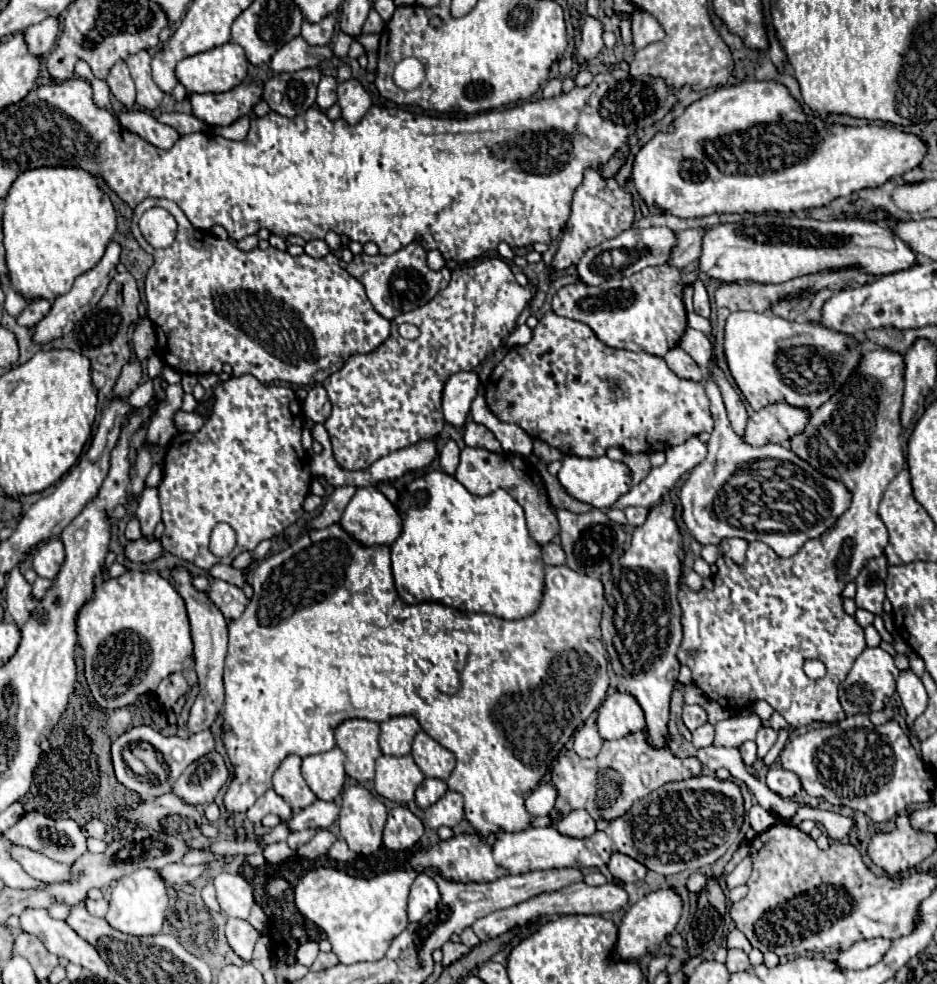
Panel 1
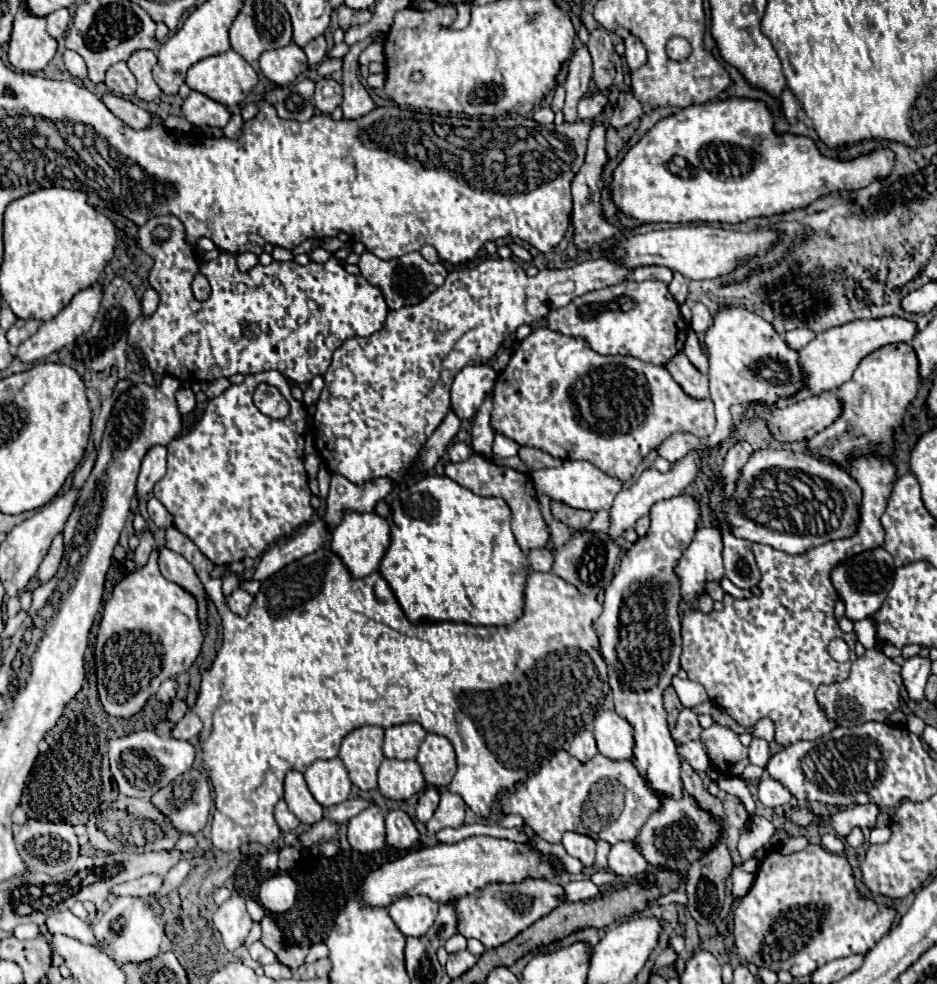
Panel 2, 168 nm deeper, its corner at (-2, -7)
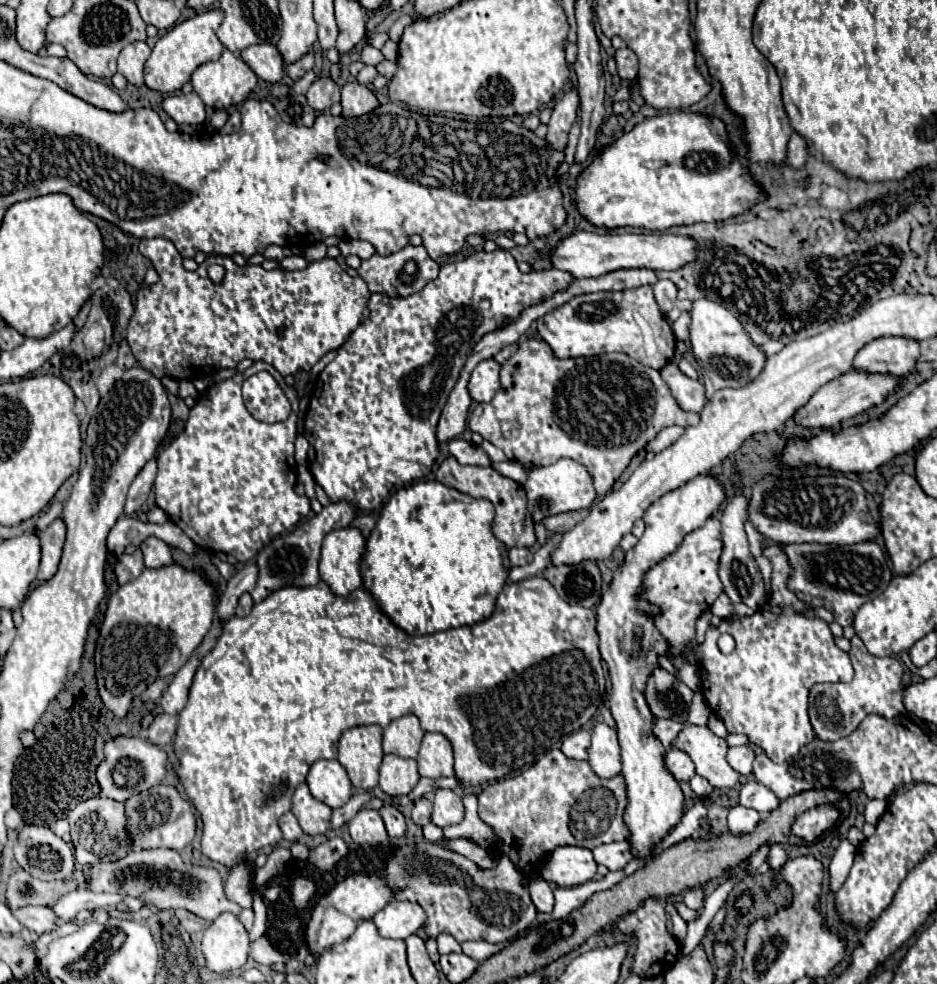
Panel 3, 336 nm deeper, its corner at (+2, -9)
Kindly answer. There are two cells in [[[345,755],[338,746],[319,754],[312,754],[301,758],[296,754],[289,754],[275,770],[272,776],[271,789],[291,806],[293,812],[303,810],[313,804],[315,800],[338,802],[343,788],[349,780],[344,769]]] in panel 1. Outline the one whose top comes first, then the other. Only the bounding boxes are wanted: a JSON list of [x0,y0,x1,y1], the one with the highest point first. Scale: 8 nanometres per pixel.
[[301,746,349,802],[271,754,317,812]]

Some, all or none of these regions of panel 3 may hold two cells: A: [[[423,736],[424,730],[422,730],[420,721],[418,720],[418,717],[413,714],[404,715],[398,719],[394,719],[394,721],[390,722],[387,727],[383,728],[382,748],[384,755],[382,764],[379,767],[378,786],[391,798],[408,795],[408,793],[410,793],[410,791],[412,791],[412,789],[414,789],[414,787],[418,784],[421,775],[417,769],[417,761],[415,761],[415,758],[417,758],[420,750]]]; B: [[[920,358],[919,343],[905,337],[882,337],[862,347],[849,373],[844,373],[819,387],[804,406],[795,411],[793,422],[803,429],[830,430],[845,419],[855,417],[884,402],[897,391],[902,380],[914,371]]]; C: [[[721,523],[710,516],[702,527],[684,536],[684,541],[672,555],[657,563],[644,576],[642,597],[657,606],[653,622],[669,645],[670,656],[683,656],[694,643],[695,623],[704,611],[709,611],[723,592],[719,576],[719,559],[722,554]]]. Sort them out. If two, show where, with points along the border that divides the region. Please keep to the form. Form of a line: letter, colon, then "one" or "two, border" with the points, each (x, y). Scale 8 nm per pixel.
A: two, border (384, 754), (397, 754), (414, 759)
B: two, border (852, 369), (871, 371), (873, 373), (886, 373), (893, 375), (901, 381)
C: one

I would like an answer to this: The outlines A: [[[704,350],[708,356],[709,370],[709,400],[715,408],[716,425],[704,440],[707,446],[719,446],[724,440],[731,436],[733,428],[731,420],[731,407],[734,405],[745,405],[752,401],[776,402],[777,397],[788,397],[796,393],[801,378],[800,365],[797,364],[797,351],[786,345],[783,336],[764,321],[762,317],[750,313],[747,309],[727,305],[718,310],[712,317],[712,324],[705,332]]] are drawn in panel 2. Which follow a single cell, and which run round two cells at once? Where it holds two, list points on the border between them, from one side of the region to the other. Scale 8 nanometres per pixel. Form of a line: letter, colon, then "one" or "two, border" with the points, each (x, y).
A: one

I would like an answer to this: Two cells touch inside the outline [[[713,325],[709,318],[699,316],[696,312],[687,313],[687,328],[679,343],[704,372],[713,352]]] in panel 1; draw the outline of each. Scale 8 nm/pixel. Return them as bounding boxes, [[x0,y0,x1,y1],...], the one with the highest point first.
[[687,312,714,342],[679,327,714,372]]

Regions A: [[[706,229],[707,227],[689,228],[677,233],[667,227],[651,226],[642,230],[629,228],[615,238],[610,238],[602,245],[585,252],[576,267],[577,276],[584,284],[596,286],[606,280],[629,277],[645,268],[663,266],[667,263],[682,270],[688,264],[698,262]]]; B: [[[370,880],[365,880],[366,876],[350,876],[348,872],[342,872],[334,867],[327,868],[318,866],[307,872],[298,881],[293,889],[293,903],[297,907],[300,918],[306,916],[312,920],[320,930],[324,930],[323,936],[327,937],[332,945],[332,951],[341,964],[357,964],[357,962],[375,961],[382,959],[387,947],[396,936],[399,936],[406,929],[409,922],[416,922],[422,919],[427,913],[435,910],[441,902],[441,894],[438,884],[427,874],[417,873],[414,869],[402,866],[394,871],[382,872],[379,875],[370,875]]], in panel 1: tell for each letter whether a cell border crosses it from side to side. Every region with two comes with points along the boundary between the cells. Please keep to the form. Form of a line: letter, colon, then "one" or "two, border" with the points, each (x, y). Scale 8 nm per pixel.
A: two, border (677, 233), (676, 244), (667, 262)
B: two, border (418, 873), (411, 883), (406, 901), (406, 913), (409, 921)

